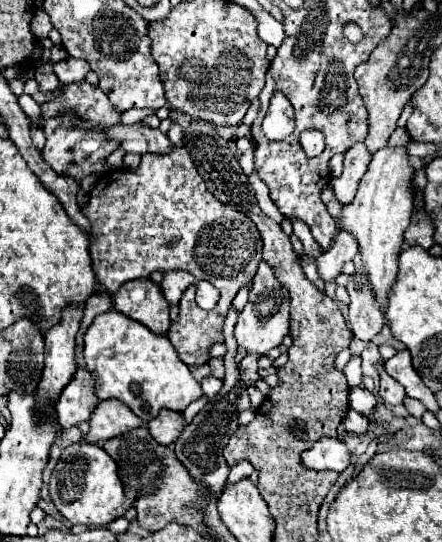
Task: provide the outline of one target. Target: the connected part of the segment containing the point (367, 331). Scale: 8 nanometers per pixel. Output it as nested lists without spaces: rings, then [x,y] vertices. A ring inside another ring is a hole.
[[[360,258],[354,264],[356,264],[354,280],[346,286],[350,294],[350,318],[348,320],[350,320],[350,328],[356,338],[372,340],[384,326],[384,314],[372,298],[370,284],[364,276]]]

